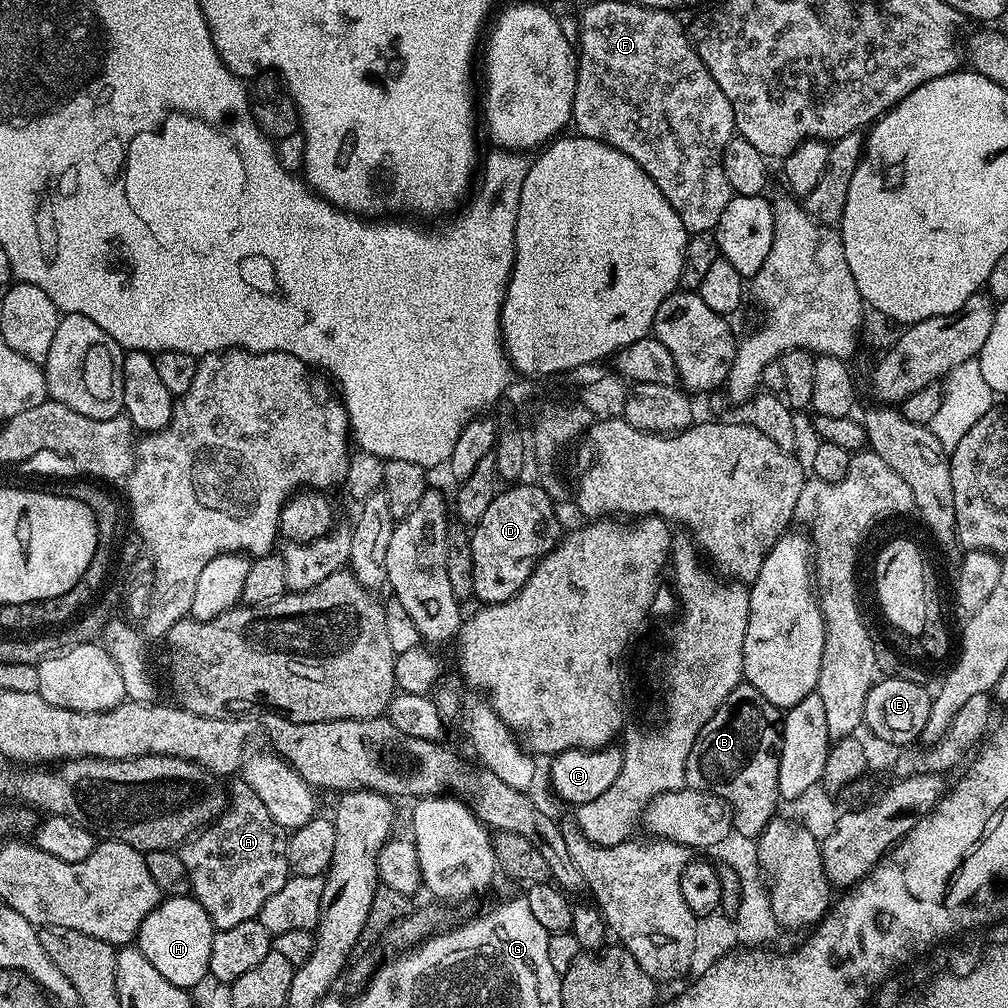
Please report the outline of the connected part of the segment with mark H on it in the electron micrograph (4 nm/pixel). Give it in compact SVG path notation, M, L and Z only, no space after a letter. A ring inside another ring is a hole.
M191 895L169 896L161 899L159 906L150 910L140 923L140 933L135 943L140 952L146 954L150 966L174 986L192 990L208 976L210 962L210 942L213 934L212 920L203 906Z

